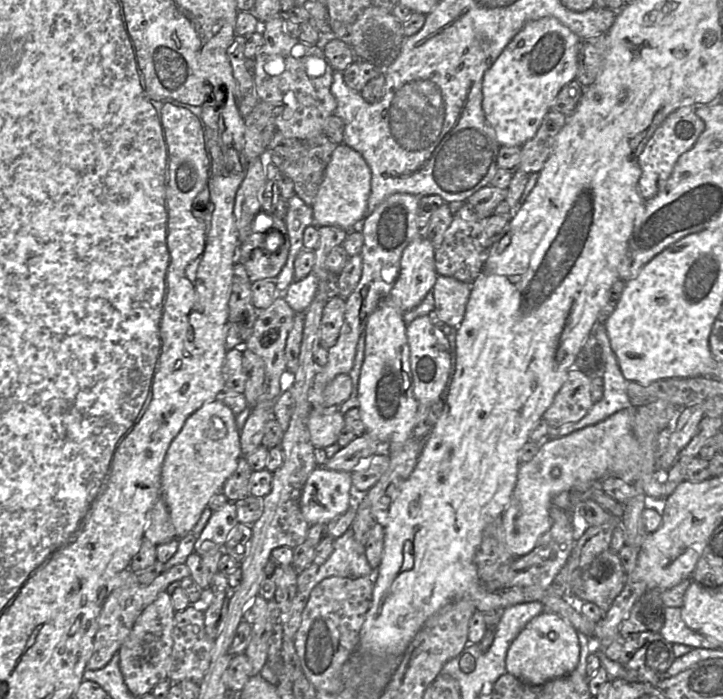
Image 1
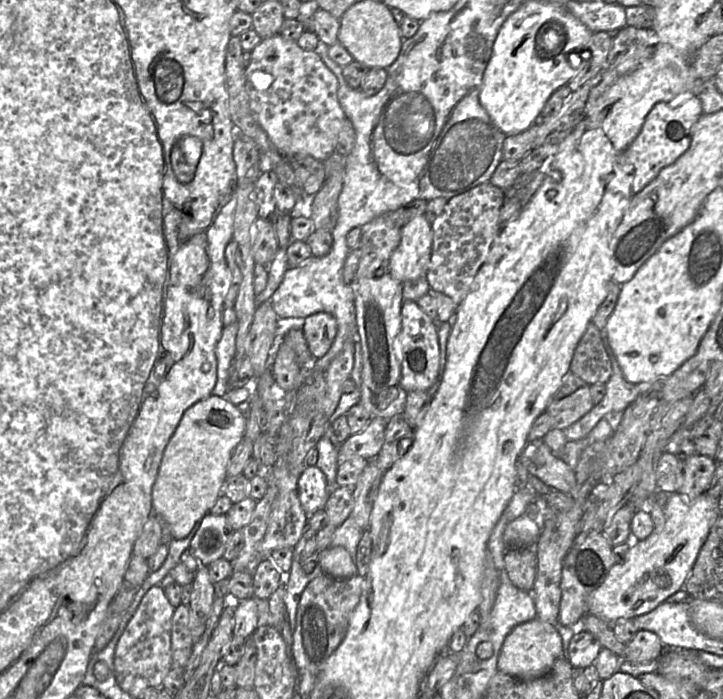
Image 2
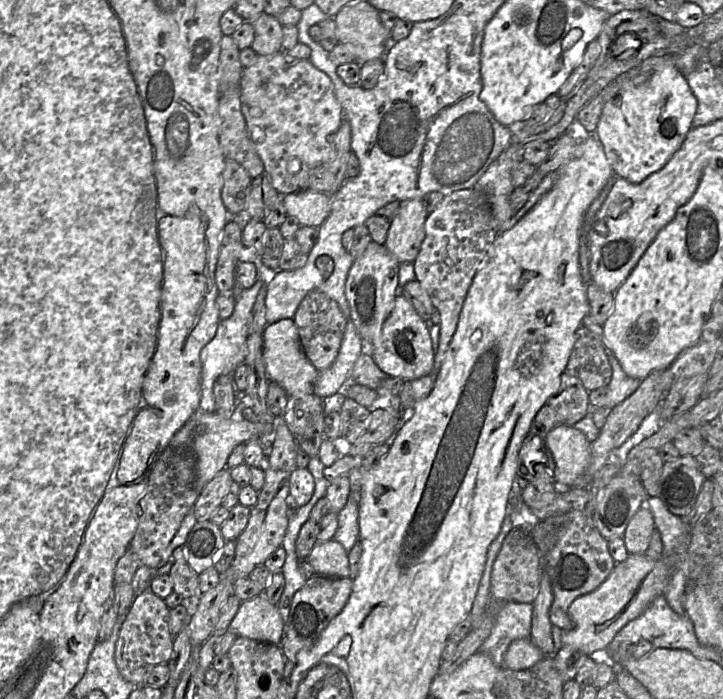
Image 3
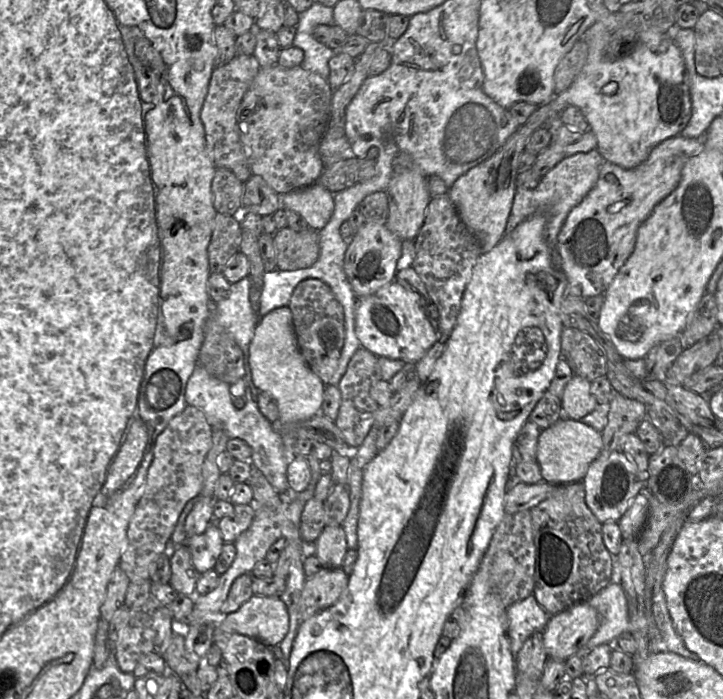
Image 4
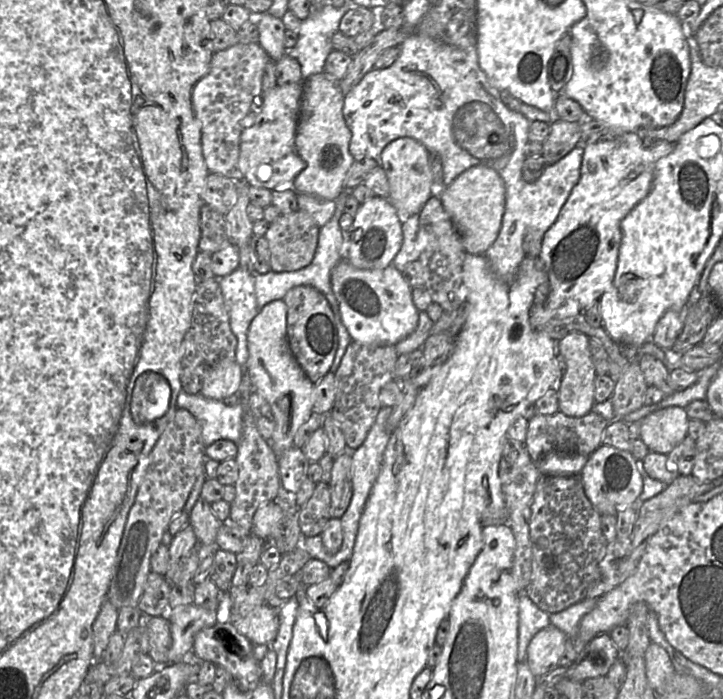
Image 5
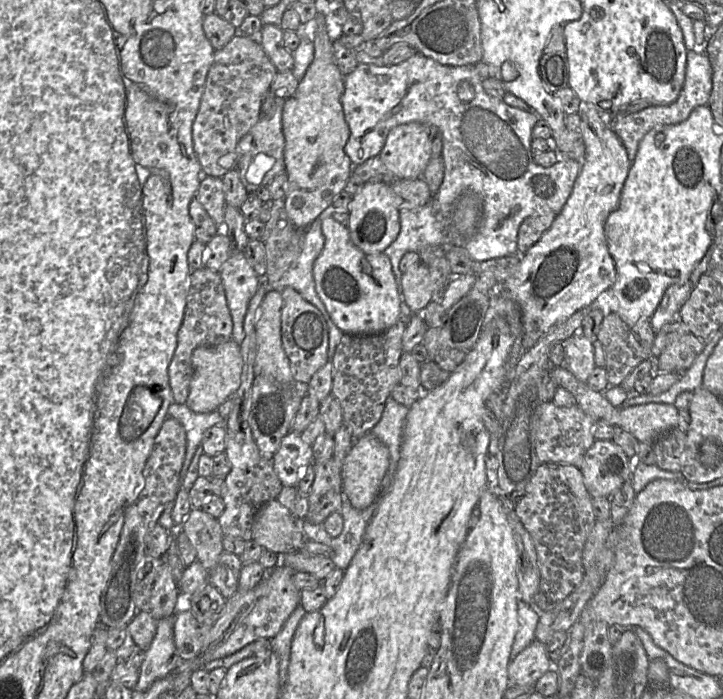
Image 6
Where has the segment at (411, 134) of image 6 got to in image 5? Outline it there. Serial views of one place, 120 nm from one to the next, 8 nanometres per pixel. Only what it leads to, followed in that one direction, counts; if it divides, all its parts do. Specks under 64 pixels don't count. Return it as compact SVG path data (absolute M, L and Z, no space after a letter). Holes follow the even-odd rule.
M400 137L391 141L381 153L381 166L389 182L388 200L396 209L401 222L412 215L419 215L425 203L434 194L429 155L427 148L411 137Z

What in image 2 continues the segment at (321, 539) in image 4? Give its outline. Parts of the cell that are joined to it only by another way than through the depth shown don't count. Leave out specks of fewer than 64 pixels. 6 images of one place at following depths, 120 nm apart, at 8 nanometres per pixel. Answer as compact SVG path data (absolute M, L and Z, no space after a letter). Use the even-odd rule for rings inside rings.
M328 547L315 558L324 575L334 579L348 579L357 574L357 566L344 547Z

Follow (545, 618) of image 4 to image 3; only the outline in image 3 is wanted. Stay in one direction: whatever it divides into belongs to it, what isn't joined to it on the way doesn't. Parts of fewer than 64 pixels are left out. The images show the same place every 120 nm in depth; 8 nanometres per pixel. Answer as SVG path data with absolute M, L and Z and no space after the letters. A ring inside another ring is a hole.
M506 602L496 614L490 635L480 651L489 654L497 666L503 666L503 656L512 641L530 636L533 604Z

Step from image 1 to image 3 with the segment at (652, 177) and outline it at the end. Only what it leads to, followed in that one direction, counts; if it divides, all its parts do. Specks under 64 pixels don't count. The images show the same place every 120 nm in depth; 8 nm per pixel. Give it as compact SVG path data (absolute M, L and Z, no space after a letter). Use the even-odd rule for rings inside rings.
M672 64L654 71L641 83L634 83L631 73L627 72L602 91L602 98L604 105L594 135L603 147L614 176L635 184L662 169L682 147L693 128L692 122L698 106L685 76Z

